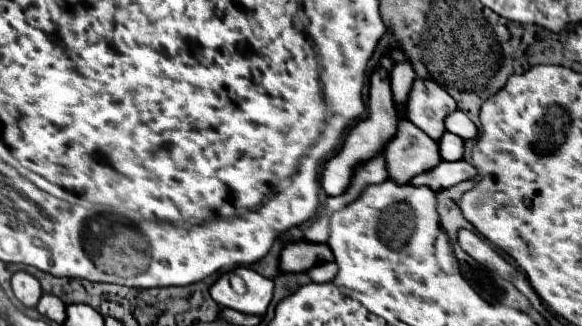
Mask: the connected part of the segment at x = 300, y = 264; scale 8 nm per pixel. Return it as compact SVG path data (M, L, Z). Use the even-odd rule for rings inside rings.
M294 242L288 244L280 254L280 272L308 272L312 266L332 262L334 256L326 244Z

